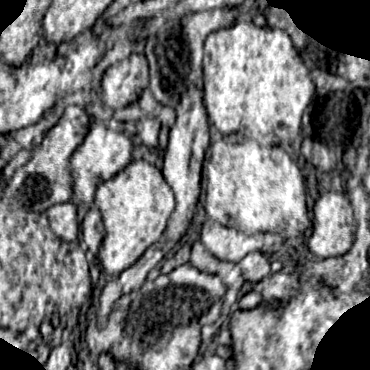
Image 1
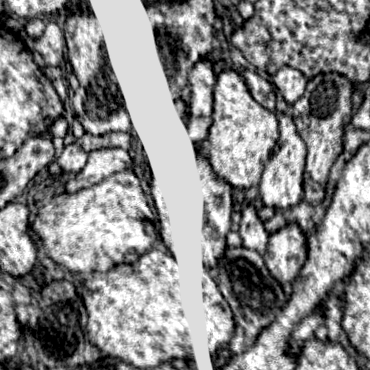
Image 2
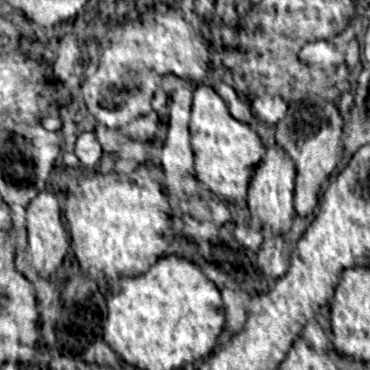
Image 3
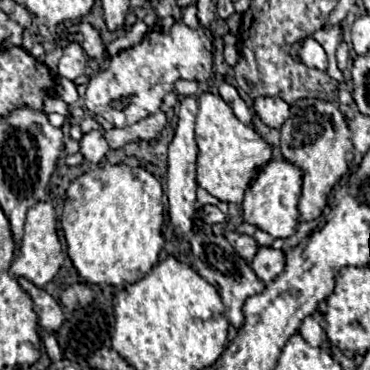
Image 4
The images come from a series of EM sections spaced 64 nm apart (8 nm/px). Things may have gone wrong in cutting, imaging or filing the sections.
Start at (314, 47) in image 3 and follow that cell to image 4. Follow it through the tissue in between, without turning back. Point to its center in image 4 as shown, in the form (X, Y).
(317, 57)

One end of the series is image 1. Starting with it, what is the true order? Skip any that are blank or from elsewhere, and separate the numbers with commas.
1, 2, 3, 4

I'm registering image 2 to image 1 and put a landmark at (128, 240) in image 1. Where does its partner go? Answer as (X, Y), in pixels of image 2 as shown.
(233, 106)

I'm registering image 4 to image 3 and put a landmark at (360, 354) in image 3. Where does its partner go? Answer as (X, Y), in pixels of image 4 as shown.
(352, 342)

